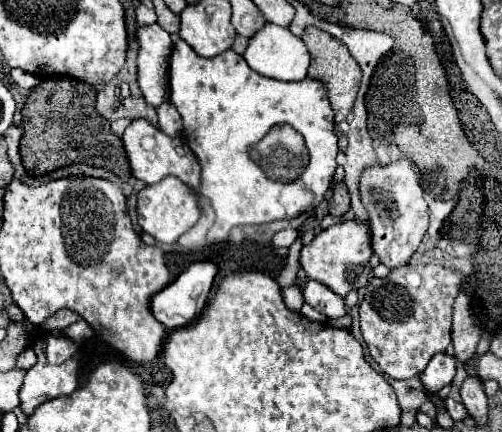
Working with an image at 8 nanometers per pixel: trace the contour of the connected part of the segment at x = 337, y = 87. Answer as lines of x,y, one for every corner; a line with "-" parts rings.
308,26
304,30
304,34
302,34
302,40
304,40
304,44
306,44
308,52
310,52
310,58
312,58
310,68
308,68
308,78
316,78
316,80
326,84
330,104
332,104
332,108
336,112
336,124
340,124
348,116
352,106
354,106
356,92
358,92
358,86
360,86
360,78
362,78
362,70
360,70
358,62
350,56
348,48
340,40
336,40
330,34
322,32
320,28

